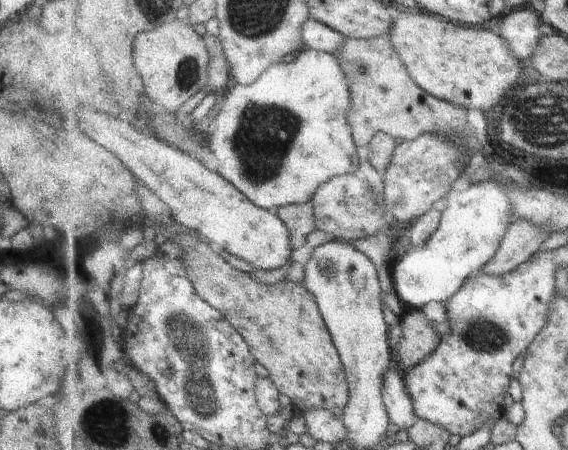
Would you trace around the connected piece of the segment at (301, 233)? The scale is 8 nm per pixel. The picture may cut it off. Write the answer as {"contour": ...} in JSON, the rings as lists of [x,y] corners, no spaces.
{"contour":[[[313,202],[281,206],[274,210],[276,216],[288,226],[292,249],[299,249],[307,243],[307,237],[317,229]]]}

